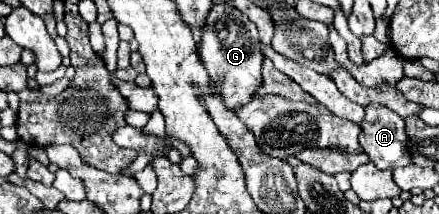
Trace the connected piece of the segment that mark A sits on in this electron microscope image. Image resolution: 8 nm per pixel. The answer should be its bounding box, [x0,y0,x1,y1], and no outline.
[359,104,413,170]

